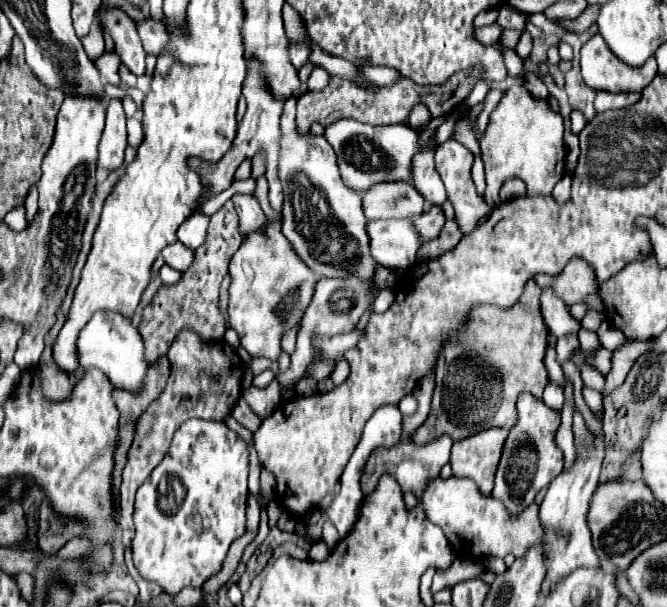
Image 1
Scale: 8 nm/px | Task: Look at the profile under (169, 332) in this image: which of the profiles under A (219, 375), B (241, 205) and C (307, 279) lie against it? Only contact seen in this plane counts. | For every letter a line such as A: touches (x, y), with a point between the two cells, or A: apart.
A: touches (196, 332)
B: touches (237, 217)
C: touches (233, 255)

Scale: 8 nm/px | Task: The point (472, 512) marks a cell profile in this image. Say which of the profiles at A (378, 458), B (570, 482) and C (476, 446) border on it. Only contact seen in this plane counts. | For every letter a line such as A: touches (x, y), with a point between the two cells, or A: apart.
A: touches (426, 485)
B: touches (540, 522)
C: touches (474, 482)

